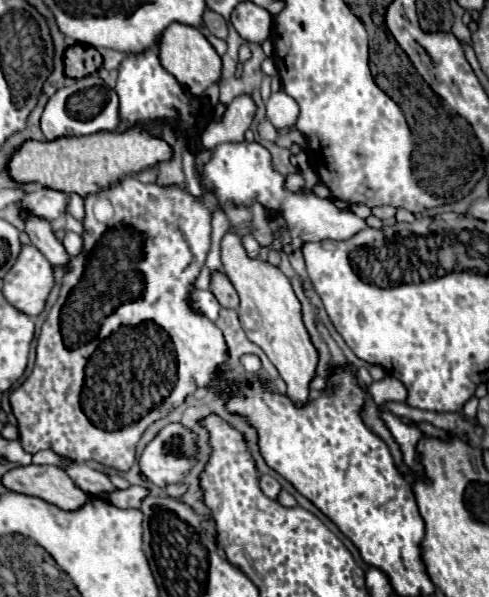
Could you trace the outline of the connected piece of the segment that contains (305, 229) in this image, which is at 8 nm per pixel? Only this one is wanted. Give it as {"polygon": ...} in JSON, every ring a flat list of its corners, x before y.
{"polygon":[[225,142,217,144,213,148,213,154,209,162,203,164,203,168,197,168,199,184,205,192,213,192,219,200,219,208,227,202,239,208,251,208,255,202,259,202,263,208,271,210,273,214,281,214,287,222,287,230,291,234,291,242,283,244,285,254,293,254,295,250,301,250,307,242,319,242,319,240,349,240,359,230,363,230,367,224,365,220,357,218,349,210,337,208,331,200,319,198,313,192,297,190,291,192,285,188,285,178,279,174,271,162,271,154,265,146,259,142]]}

